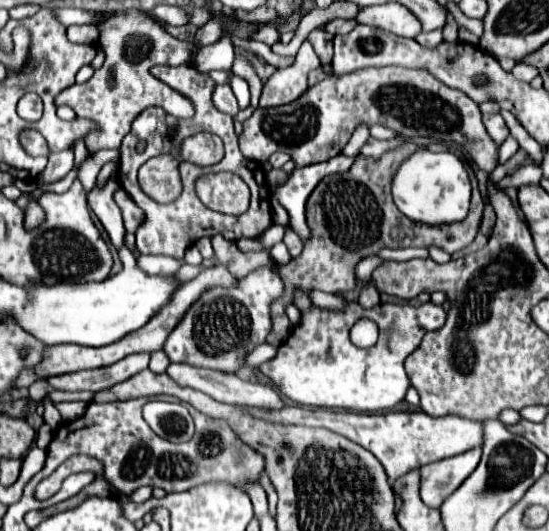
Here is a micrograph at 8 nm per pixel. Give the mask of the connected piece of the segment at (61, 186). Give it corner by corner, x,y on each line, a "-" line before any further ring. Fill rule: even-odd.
71,170
65,178
61,178
61,180
57,180
57,182
53,182
53,184
37,184
39,186
39,190
43,190
43,192
55,192
55,194
61,194
61,192
65,192
69,186
71,186
71,182
77,178
77,172
75,170

